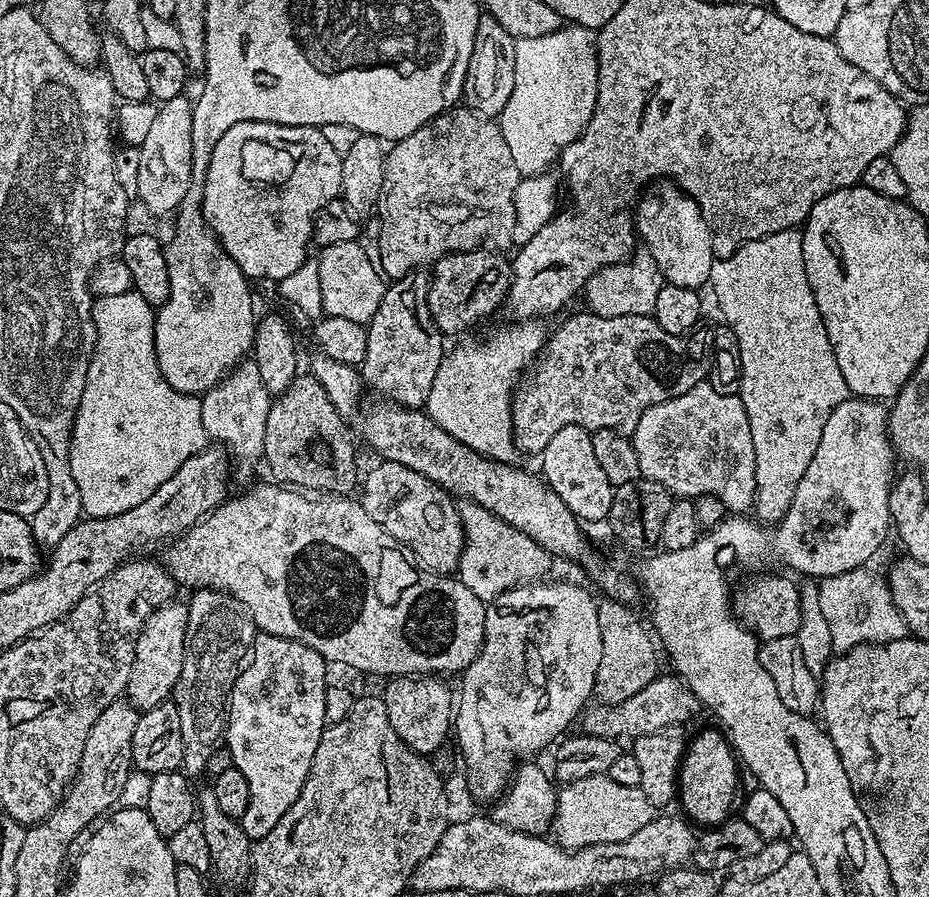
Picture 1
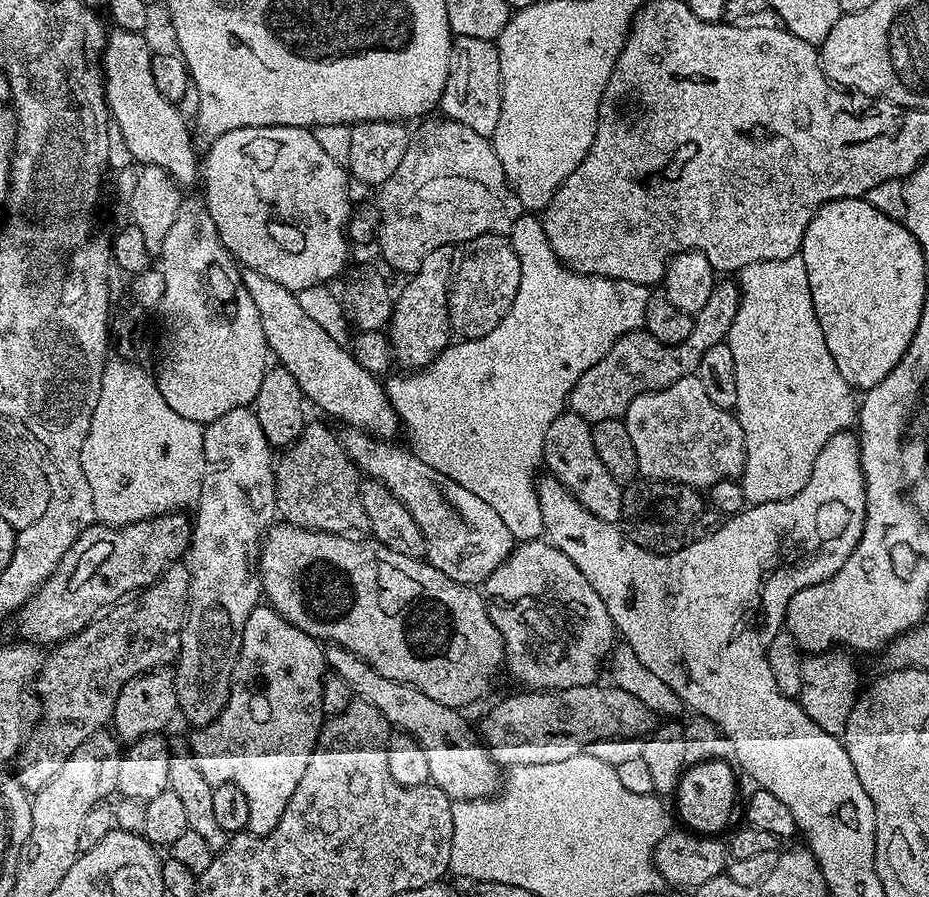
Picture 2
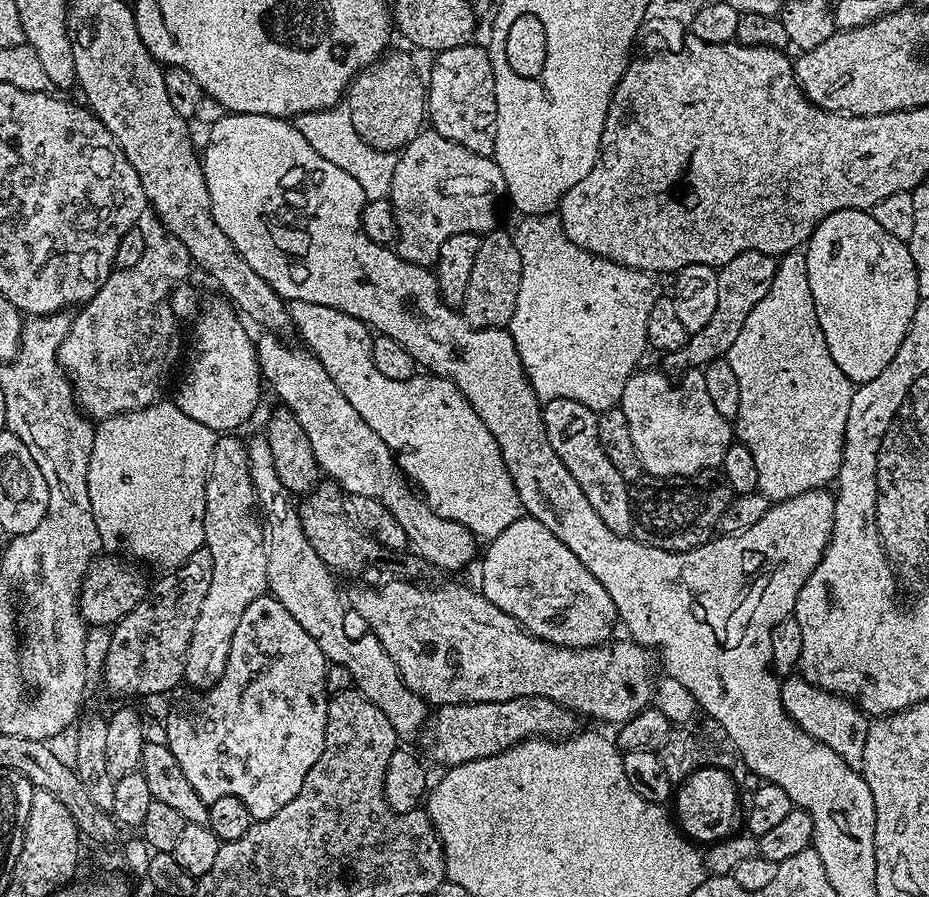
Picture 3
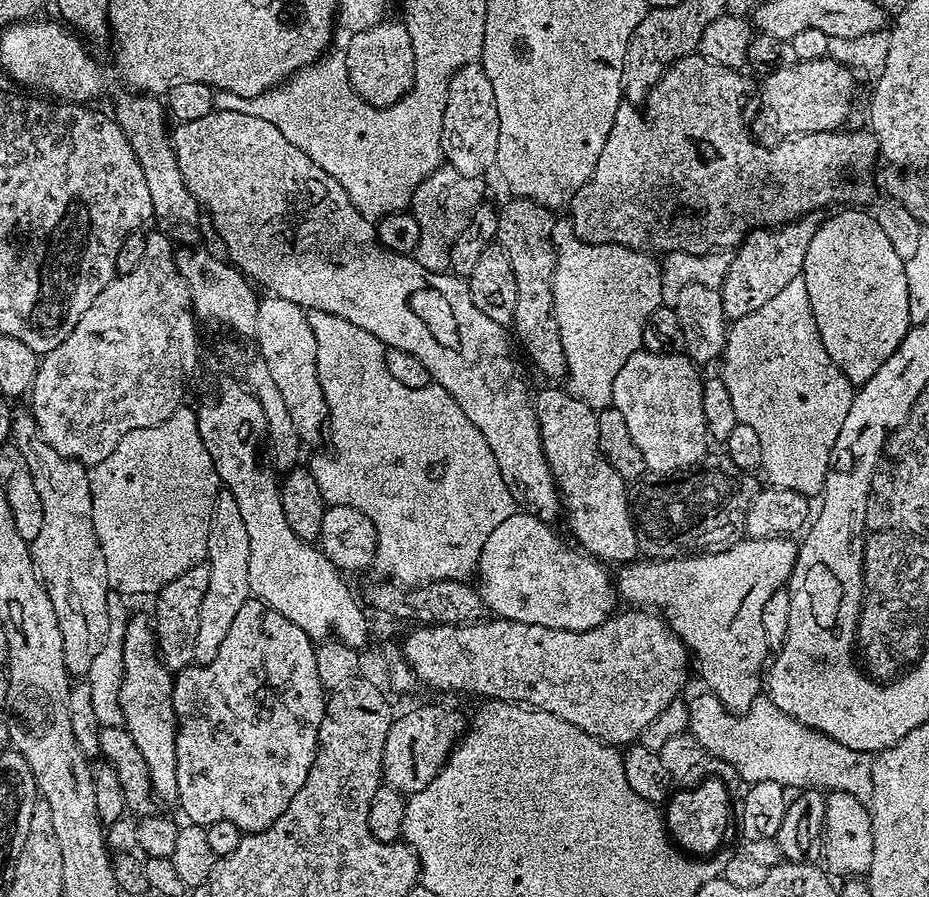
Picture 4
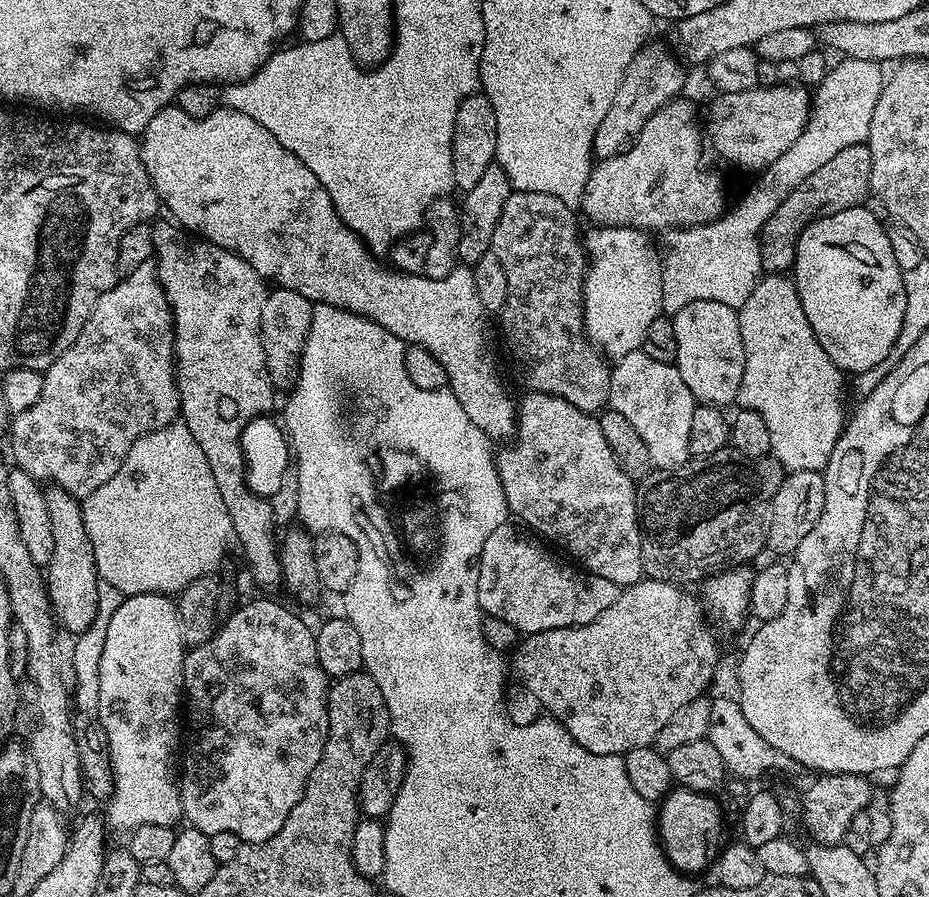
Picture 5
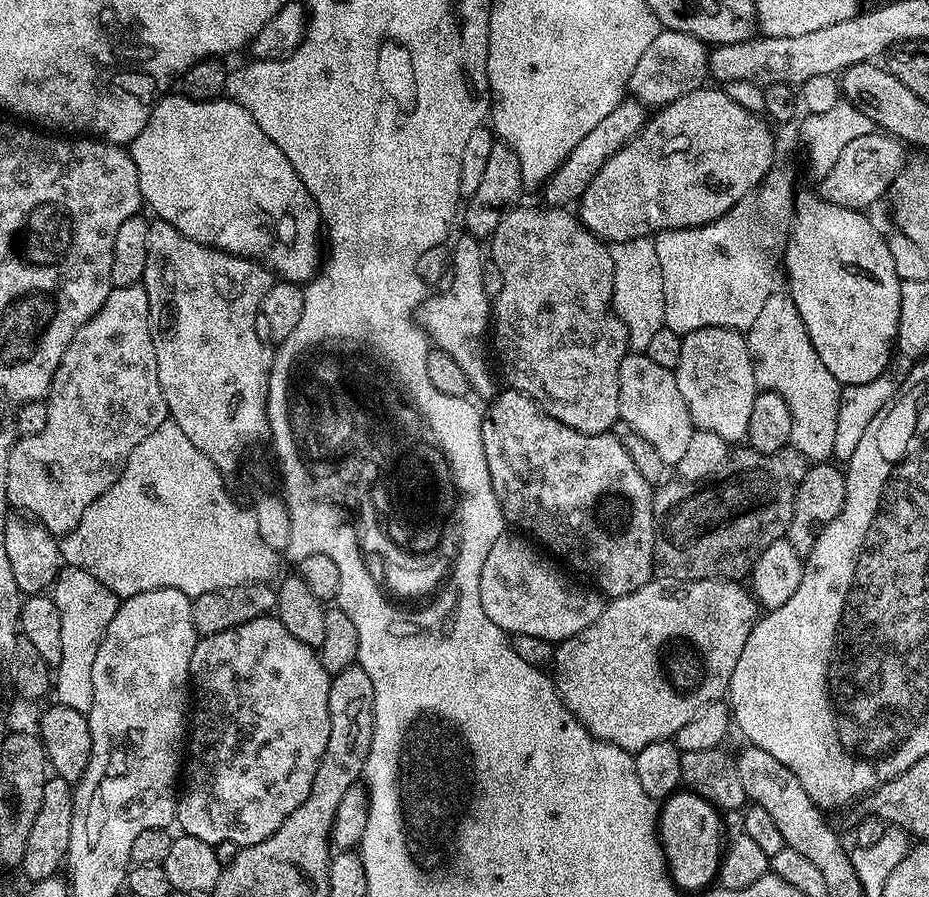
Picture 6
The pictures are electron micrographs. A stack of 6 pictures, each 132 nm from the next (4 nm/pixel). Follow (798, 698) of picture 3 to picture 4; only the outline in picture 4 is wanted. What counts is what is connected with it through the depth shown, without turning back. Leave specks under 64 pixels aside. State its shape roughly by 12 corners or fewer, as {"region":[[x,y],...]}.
{"region":[[710,691],[688,731],[745,785],[832,784],[871,805],[873,757],[767,695],[733,714]]}

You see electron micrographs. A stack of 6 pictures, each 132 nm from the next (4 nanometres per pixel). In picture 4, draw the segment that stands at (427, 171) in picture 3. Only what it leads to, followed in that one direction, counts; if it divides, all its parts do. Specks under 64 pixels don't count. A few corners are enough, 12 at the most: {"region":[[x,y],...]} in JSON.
{"region":[[449,166],[412,195],[414,258],[448,272],[450,246],[485,199],[483,183]]}

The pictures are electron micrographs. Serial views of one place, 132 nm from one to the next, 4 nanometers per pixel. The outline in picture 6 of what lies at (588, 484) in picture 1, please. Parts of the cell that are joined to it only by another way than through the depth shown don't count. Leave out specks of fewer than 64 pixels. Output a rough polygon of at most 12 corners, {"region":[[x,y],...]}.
{"region":[[526,394],[482,412],[505,521],[605,597],[653,579],[654,488]]}

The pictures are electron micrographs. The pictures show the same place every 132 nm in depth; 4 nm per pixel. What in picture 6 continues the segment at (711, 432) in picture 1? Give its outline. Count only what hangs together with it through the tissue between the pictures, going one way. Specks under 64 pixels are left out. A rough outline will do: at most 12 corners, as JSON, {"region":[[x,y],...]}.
{"region":[[643,354],[618,370],[620,419],[676,465],[694,425],[675,371]]}

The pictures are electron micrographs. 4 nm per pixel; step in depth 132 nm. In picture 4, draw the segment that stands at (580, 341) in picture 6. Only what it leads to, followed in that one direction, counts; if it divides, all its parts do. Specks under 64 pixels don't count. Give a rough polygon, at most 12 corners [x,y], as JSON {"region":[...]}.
{"region":[[509,199],[496,240],[516,283],[515,343],[565,375],[554,318],[553,209]]}

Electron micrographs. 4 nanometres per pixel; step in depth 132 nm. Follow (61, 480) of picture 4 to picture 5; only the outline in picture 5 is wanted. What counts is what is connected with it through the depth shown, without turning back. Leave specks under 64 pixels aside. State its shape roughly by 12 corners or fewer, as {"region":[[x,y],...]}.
{"region":[[45,496],[54,534],[48,599],[67,631],[96,623],[98,586],[84,509]]}

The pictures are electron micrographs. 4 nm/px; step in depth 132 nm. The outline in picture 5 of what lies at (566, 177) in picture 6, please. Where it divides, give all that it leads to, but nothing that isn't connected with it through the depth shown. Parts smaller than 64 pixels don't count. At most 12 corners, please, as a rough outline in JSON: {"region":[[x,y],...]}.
{"region":[[641,48],[622,74],[592,150],[625,152],[683,93],[685,65]]}

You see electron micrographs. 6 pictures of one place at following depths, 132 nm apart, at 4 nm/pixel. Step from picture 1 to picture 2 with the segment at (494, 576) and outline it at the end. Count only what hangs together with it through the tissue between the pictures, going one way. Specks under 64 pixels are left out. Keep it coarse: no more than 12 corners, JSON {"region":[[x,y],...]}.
{"region":[[342,443],[424,535],[428,563],[483,585],[514,547],[490,502],[407,447]]}

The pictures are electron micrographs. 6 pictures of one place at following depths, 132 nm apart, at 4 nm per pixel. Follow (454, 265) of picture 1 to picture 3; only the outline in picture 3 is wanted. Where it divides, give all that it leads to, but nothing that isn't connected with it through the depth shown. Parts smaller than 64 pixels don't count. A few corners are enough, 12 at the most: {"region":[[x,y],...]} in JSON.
{"region":[[485,233],[462,315],[476,328],[512,321],[522,278],[515,237]]}

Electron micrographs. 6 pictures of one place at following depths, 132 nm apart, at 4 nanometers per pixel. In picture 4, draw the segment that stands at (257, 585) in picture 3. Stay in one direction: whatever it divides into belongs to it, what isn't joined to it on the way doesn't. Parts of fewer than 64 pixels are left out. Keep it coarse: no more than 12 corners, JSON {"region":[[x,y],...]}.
{"region":[[217,491],[194,661],[209,664],[250,599],[250,538]]}

